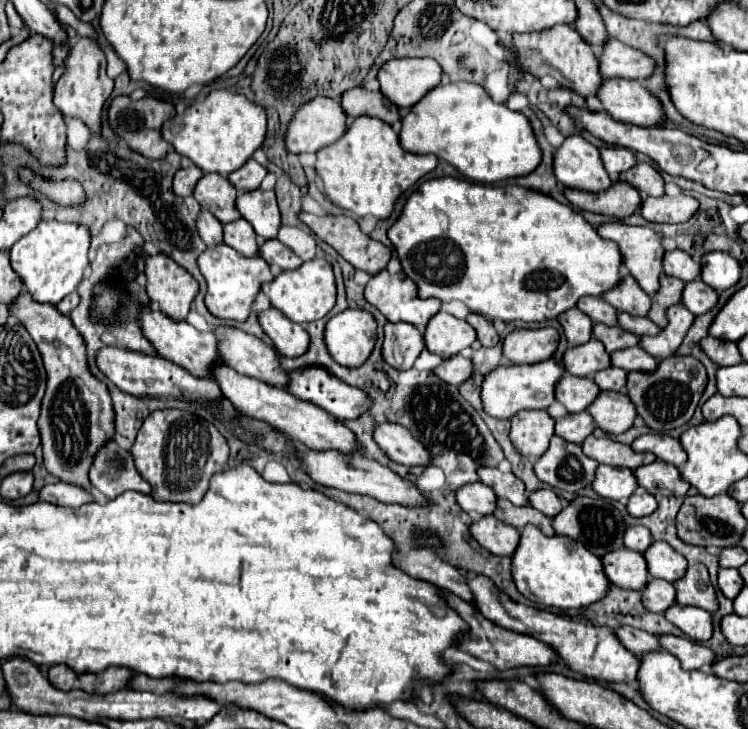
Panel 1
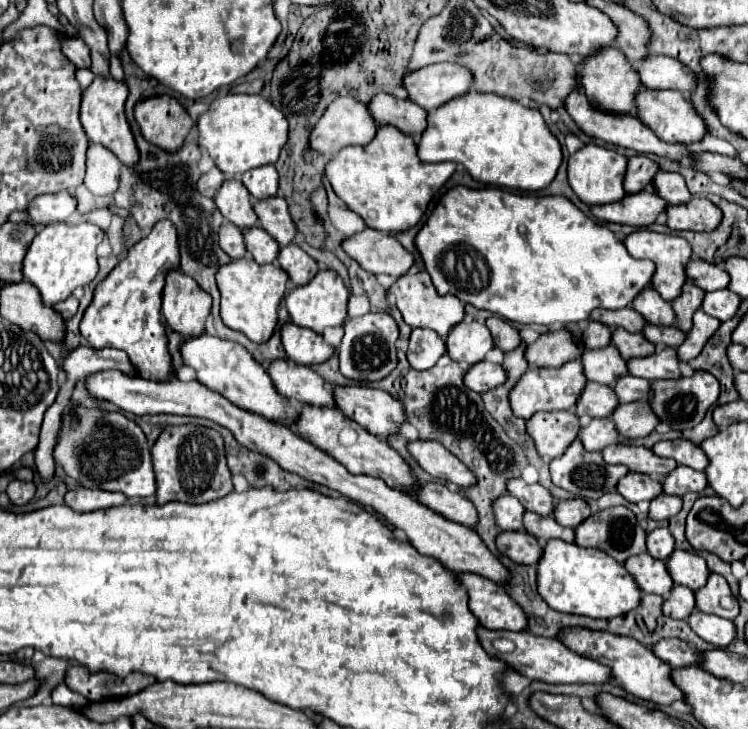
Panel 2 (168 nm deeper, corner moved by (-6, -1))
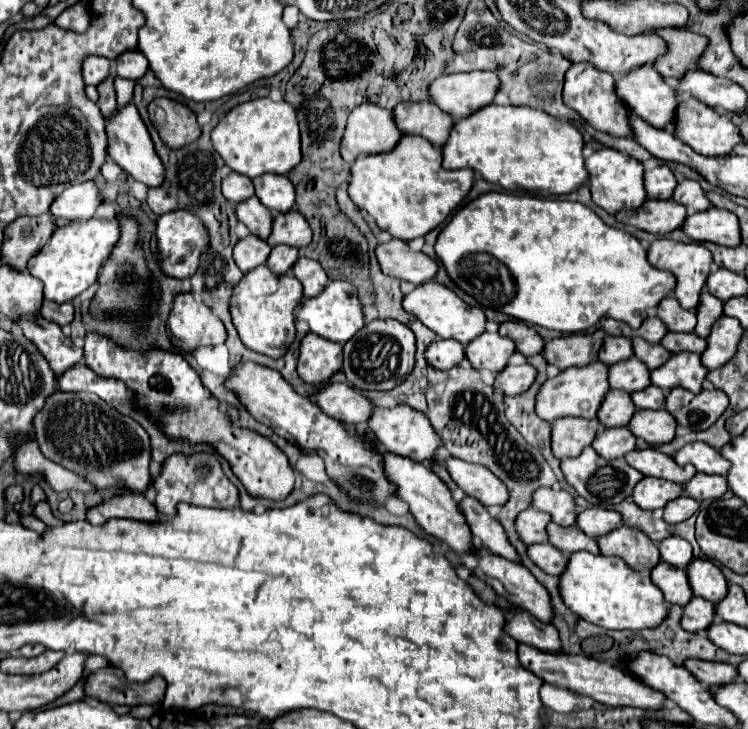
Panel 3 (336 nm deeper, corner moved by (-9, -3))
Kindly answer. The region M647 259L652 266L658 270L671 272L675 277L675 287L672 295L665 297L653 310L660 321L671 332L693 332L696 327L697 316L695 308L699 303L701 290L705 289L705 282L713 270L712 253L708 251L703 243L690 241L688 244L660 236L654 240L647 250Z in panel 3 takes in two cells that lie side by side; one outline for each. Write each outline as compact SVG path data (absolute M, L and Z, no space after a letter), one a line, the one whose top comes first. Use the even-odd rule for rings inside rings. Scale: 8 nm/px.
M660 236L654 240L647 250L647 259L658 270L671 272L675 277L675 287L672 296L678 300L680 306L686 310L695 310L699 303L701 290L705 289L705 282L713 270L712 253L703 243L690 241L688 244Z
M672 295L665 297L653 310L660 321L671 332L693 332L697 316L695 310L686 310Z

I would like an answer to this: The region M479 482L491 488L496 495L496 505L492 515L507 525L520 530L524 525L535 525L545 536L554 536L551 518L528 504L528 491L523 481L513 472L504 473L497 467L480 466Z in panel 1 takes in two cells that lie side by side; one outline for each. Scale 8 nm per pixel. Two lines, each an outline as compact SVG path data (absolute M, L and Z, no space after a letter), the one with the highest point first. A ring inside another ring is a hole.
M480 466L476 473L479 482L488 485L495 492L496 498L507 499L516 506L528 504L528 491L513 472L504 473L497 467Z
M496 498L496 505L493 514L498 517L499 521L504 521L507 525L520 530L524 525L535 525L545 536L554 536L555 531L552 529L551 518L534 509L529 504L525 506L516 506L507 501L507 499Z

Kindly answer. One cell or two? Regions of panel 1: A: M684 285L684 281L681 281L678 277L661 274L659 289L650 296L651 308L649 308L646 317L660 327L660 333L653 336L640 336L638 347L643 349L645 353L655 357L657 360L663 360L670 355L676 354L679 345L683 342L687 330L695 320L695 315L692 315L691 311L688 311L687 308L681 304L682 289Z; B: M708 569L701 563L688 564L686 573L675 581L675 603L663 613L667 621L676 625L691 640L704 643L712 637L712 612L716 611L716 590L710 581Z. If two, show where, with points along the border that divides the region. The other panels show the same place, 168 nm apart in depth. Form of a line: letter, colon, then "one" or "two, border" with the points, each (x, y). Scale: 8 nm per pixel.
A: two, border (680, 302), (671, 304), (664, 311), (666, 324), (660, 328)
B: two, border (675, 602), (700, 607), (711, 612)

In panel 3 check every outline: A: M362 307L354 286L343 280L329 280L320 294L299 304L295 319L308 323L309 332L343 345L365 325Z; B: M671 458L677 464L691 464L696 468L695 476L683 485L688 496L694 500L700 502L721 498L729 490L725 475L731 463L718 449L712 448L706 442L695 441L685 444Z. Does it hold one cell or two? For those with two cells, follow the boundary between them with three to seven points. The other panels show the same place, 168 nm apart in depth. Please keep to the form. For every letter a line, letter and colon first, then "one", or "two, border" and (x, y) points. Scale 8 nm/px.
A: one
B: two, border (697, 472), (703, 471), (724, 476)

